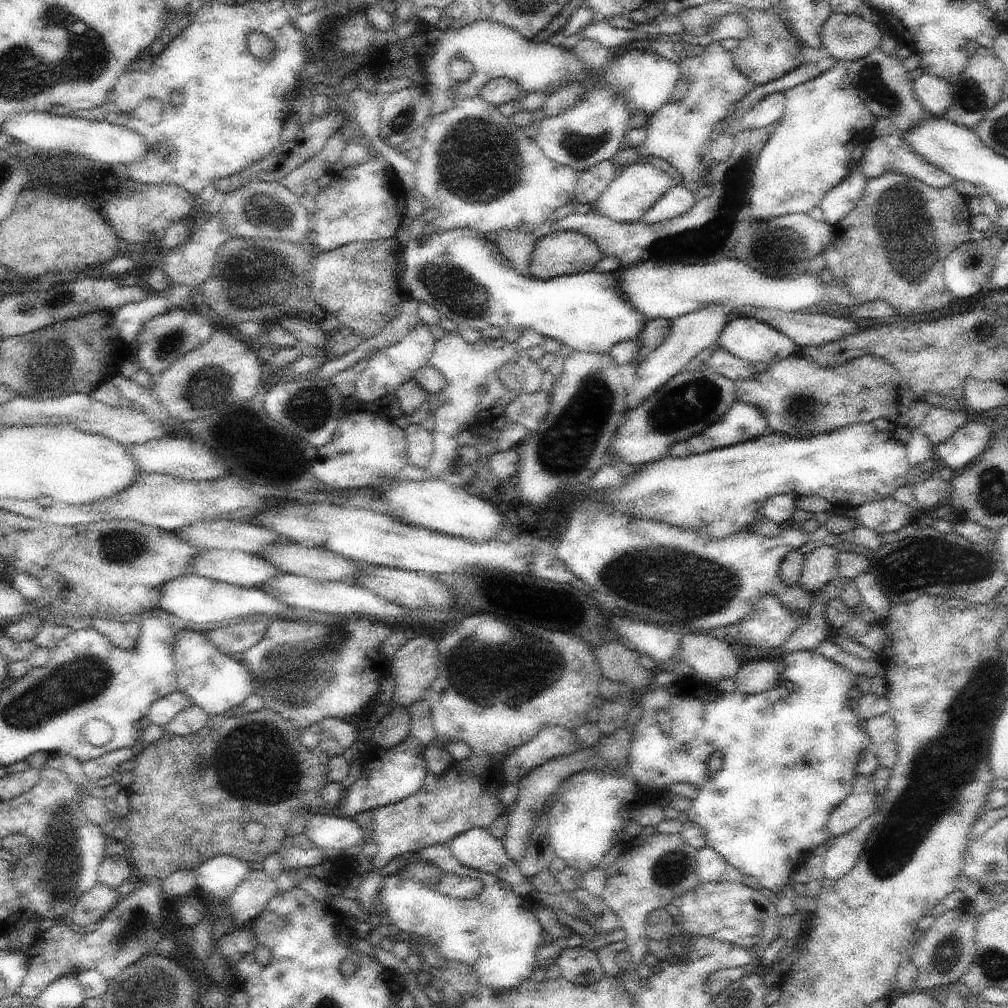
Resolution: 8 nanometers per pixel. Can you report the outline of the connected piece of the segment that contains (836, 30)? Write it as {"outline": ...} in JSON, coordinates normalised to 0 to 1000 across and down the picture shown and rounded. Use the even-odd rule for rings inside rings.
{"outline":[[[825,13],[814,30],[815,47],[834,63],[848,61],[873,48],[874,35],[868,21],[850,14]]]}

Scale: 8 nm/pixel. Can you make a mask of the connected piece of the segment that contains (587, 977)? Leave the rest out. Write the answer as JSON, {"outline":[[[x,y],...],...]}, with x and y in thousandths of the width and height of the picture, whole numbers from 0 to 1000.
{"outline":[[[580,938],[573,939],[562,939],[551,955],[556,959],[557,967],[570,977],[582,979],[591,976],[594,972],[597,972],[597,970],[600,969],[592,944],[584,942]]]}

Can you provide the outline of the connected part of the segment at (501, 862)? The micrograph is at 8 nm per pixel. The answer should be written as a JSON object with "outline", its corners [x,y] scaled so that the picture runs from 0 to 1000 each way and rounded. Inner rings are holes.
{"outline":[[[467,821],[448,832],[445,840],[460,859],[496,870],[513,888],[520,890],[530,881],[506,851],[499,834],[484,822]]]}

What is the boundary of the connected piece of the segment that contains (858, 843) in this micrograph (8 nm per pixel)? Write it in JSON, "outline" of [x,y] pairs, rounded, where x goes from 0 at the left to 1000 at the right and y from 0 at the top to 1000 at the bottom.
{"outline":[[[861,810],[848,822],[826,833],[816,855],[819,872],[831,873],[845,863],[867,820],[868,810]]]}

